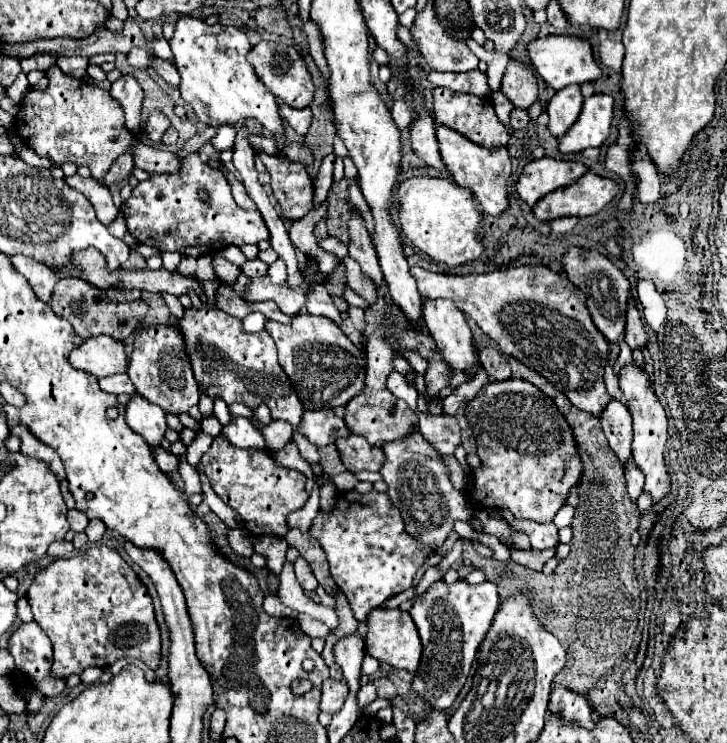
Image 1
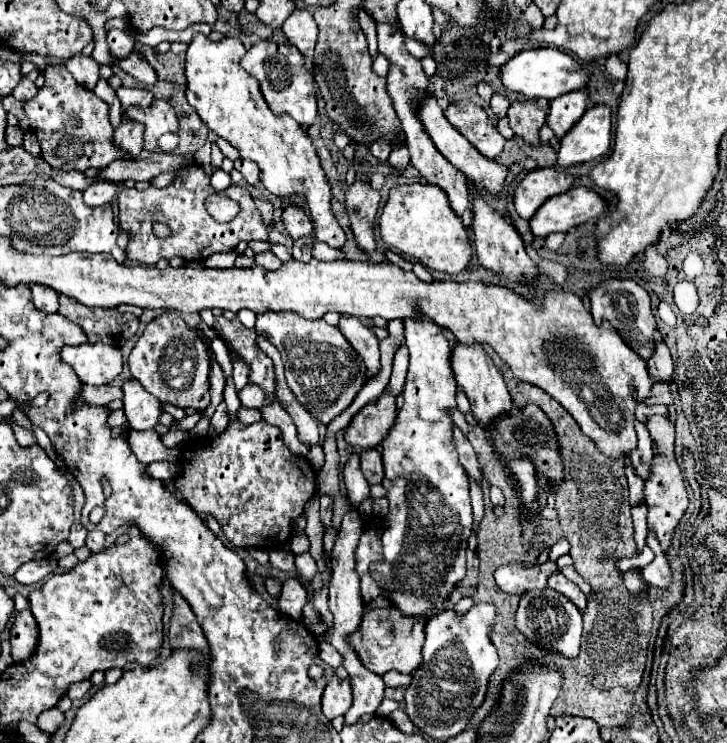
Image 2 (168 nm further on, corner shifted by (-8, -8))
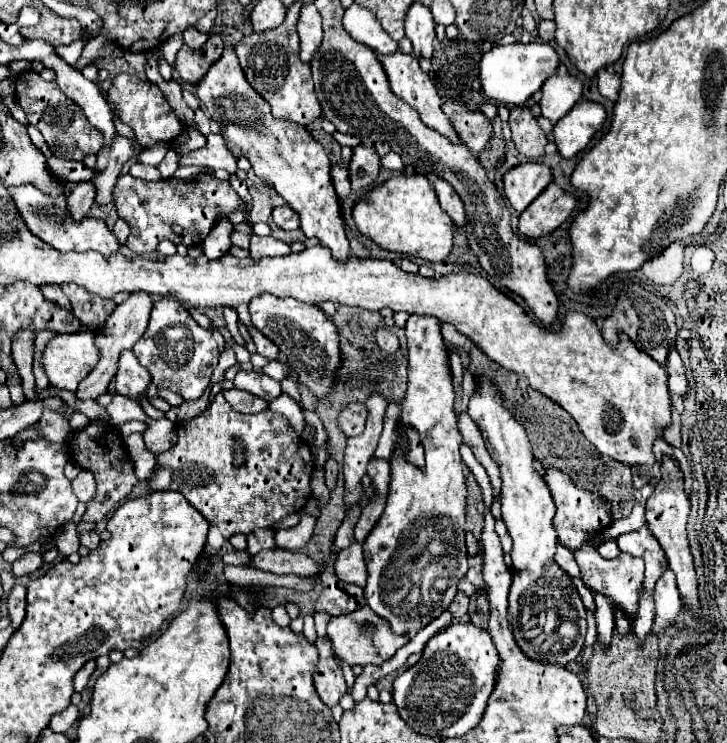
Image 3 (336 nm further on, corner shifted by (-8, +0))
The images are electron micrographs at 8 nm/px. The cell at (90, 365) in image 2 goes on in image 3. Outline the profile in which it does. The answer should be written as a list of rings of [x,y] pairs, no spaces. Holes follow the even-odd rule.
[[[92,330],[58,334],[44,348],[44,370],[50,384],[60,390],[76,390],[100,360],[96,334]]]

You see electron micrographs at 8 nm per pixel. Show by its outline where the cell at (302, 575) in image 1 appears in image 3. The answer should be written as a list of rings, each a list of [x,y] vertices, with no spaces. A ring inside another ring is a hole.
[[[302,512],[302,520],[300,520],[298,526],[288,528],[288,530],[276,530],[276,534],[274,534],[276,546],[284,548],[284,550],[300,552],[308,544],[312,530],[314,530],[314,524],[316,524],[316,520]]]

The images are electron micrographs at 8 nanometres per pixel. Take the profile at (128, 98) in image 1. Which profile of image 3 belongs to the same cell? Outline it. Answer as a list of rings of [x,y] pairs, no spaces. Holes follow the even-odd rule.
[[[116,136],[116,140],[112,140],[112,148],[108,148],[108,152],[104,152],[104,148],[98,152],[98,162],[96,162],[96,170],[98,176],[92,178],[92,184],[96,186],[96,202],[106,206],[112,200],[112,188],[116,184],[116,178],[122,170],[122,166],[136,154],[136,140],[126,138],[126,136]]]

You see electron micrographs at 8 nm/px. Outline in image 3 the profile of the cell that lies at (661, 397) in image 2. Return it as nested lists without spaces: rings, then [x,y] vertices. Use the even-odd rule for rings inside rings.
[[[672,406],[672,422],[668,424],[668,430],[664,430],[664,440],[672,446],[680,446],[680,414]]]

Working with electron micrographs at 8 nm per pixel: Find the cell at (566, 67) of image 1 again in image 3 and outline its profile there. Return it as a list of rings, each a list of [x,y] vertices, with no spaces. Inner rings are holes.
[[[514,42],[510,46],[494,46],[480,60],[480,80],[482,90],[488,98],[504,104],[522,106],[534,92],[538,92],[544,82],[556,74],[560,66],[558,52],[548,42]]]

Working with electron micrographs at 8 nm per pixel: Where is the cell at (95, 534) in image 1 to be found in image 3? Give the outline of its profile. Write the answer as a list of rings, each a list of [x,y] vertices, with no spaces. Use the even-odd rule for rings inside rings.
[[[94,530],[82,532],[82,534],[80,534],[80,544],[86,546],[88,550],[94,550],[94,548],[98,548],[98,544],[100,544],[100,536],[98,536]]]

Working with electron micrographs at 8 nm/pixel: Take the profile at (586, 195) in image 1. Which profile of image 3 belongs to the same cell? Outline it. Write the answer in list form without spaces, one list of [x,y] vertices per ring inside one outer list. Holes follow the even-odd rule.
[[[550,184],[522,214],[518,230],[528,238],[540,238],[554,232],[578,208],[578,198],[564,192],[558,184]]]

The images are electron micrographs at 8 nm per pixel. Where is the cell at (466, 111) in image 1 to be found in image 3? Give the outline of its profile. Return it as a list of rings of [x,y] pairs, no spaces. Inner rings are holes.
[[[444,102],[442,110],[472,152],[482,152],[486,148],[492,138],[492,124],[480,110],[470,110],[460,102]]]

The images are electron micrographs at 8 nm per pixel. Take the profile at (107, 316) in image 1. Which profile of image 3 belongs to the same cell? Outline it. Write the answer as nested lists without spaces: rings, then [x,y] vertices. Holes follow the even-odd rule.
[[[64,284],[62,290],[72,304],[72,314],[90,330],[104,328],[108,316],[112,314],[112,308],[116,308],[112,300],[104,300],[96,294],[90,294],[76,284]]]

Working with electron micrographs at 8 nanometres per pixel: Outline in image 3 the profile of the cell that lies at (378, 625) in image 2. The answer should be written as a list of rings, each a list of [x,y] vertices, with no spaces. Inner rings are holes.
[[[362,606],[360,610],[350,612],[346,616],[332,618],[328,622],[326,630],[328,630],[328,636],[332,638],[334,652],[350,666],[354,666],[354,664],[360,664],[360,666],[382,664],[382,662],[390,660],[396,654],[396,650],[400,650],[402,646],[406,646],[410,642],[408,634],[396,634],[390,628],[390,622],[376,616],[376,612],[372,612],[372,608],[368,608],[368,606]]]

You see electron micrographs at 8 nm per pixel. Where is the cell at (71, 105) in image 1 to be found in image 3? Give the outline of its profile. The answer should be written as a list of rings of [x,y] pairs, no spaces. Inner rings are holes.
[[[32,70],[24,72],[16,78],[16,98],[26,112],[28,122],[42,132],[54,156],[64,160],[84,160],[86,154],[98,154],[104,146],[104,138],[100,136],[100,132],[96,132],[96,128],[88,124],[88,120],[80,112],[80,106],[68,100],[64,92],[60,92],[56,82],[46,82]]]

